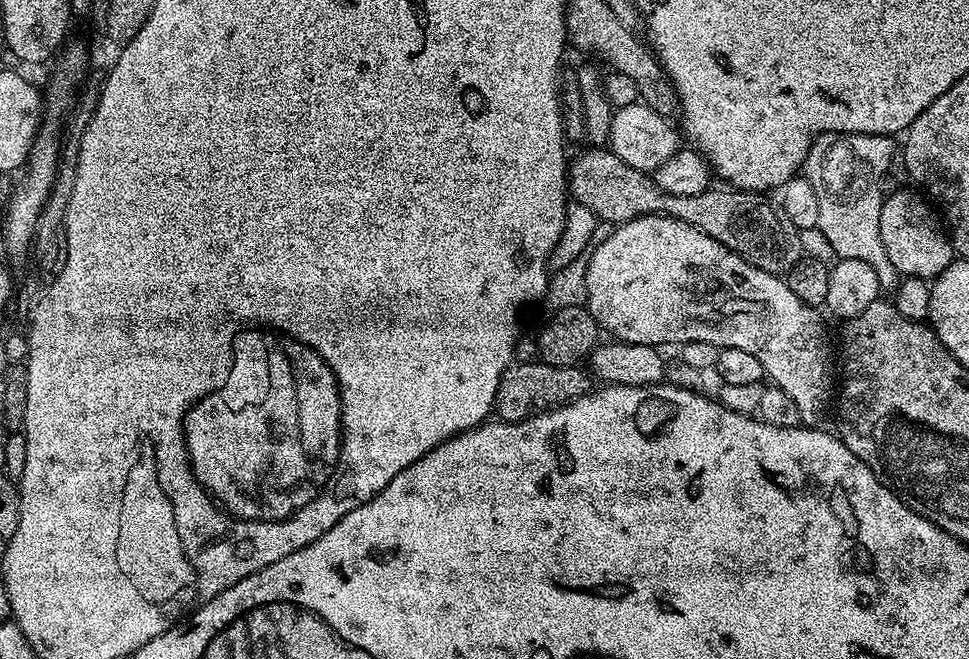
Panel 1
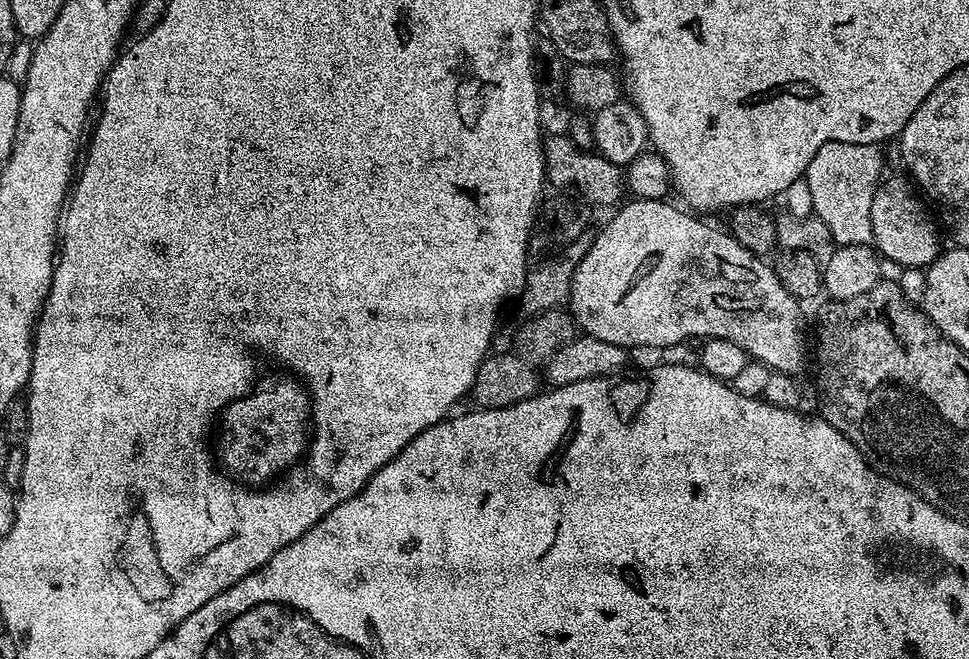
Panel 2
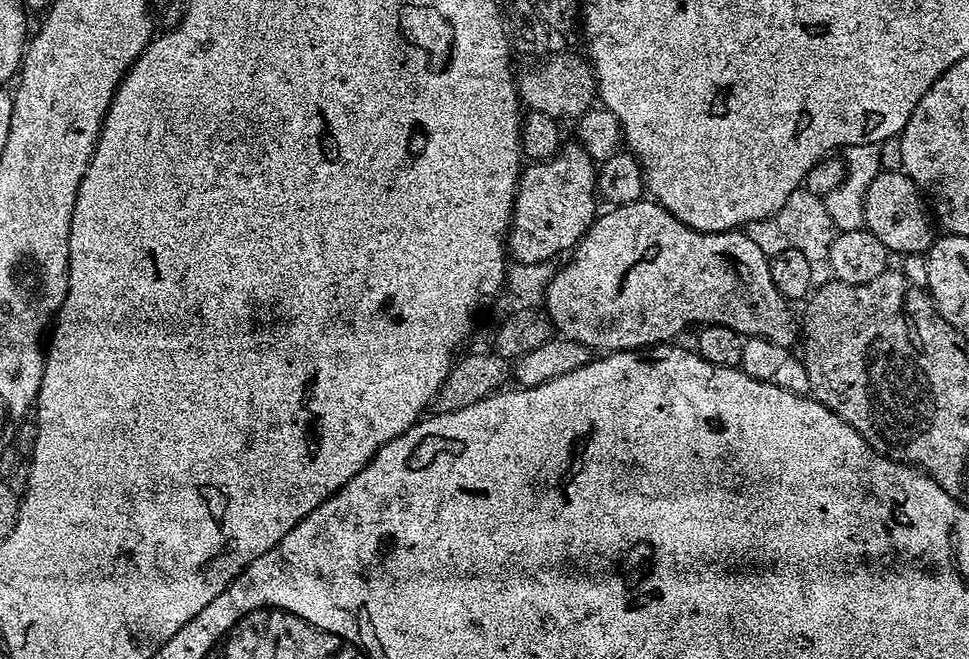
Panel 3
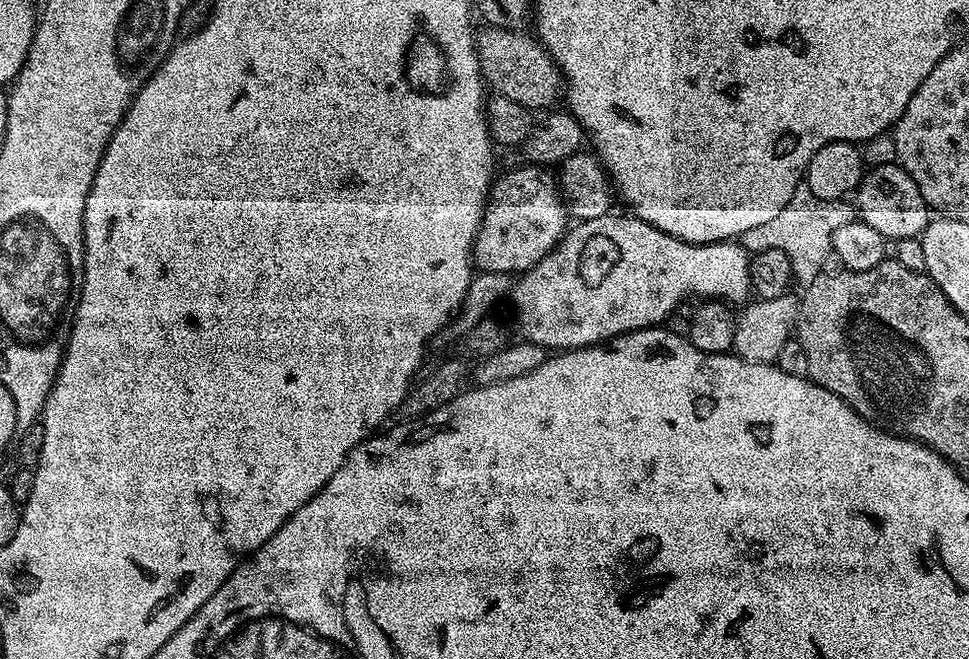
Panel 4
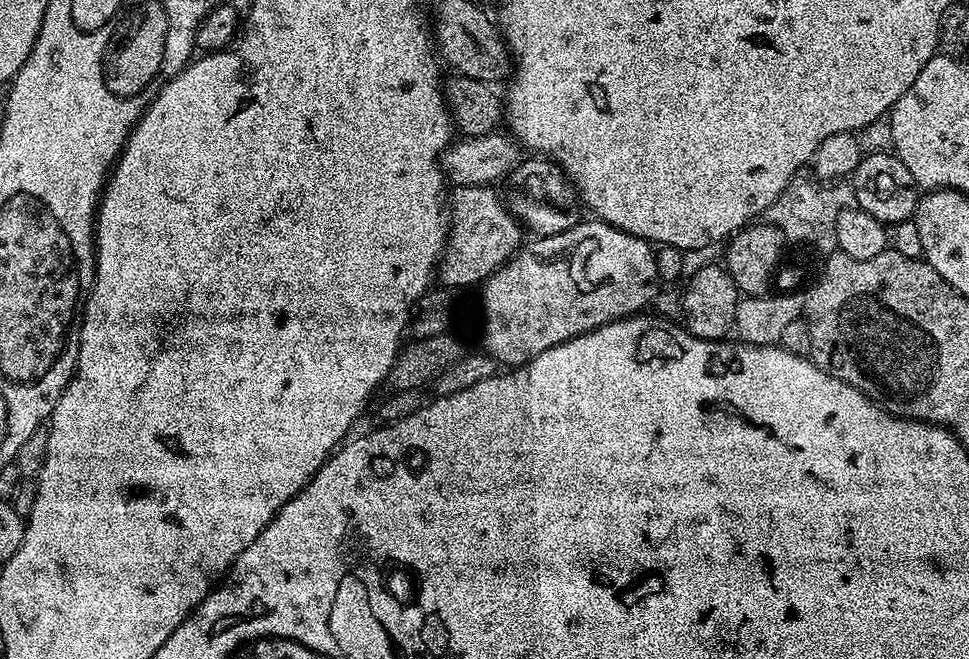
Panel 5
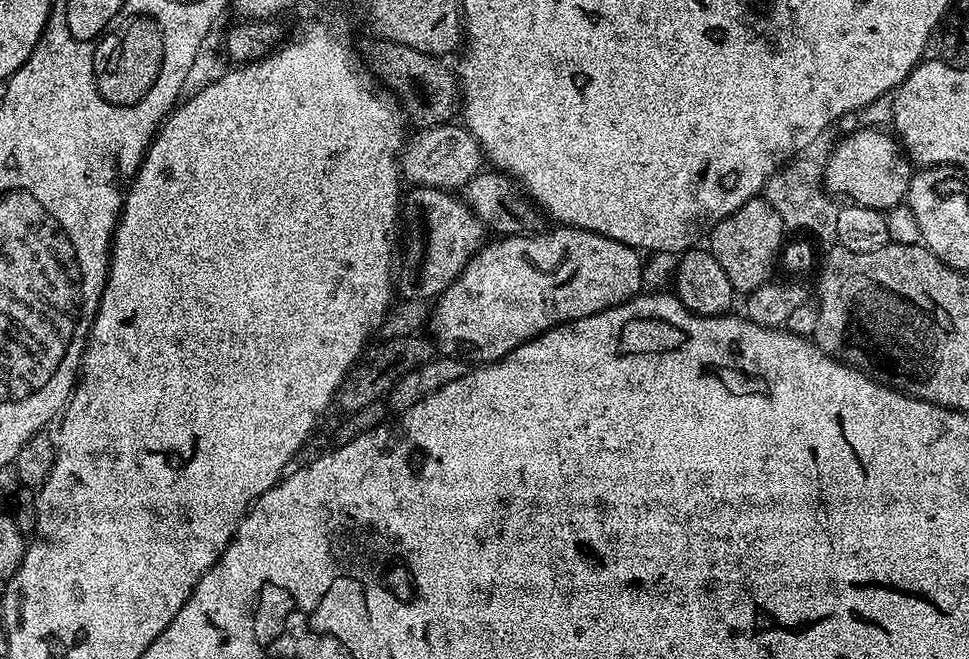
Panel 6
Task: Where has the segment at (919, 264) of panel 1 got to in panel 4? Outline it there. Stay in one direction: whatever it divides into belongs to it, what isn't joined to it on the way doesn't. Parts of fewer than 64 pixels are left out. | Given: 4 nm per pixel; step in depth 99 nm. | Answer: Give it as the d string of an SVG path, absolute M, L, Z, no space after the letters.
M899 163L886 165L878 165L869 167L863 175L863 180L854 192L854 204L858 209L859 219L866 222L866 226L874 226L874 230L878 230L878 234L882 234L884 239L889 242L895 242L902 238L917 238L924 231L924 227L928 225L930 219L930 209L928 204L922 198L922 194L918 190L918 186L914 182L914 178L910 178L910 174L905 168L901 168Z

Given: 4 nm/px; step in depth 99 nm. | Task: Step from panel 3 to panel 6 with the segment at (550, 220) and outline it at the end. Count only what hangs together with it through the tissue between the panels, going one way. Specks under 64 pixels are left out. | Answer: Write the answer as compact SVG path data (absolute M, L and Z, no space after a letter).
M419 186L411 189L413 192L403 197L402 210L408 217L416 216L416 229L408 240L408 252L416 259L416 276L408 276L404 281L399 281L398 292L401 297L415 298L418 300L435 301L447 288L462 274L462 270L474 259L476 253L486 243L486 229L484 223L472 213L472 207L465 204L459 195L443 188L422 188Z

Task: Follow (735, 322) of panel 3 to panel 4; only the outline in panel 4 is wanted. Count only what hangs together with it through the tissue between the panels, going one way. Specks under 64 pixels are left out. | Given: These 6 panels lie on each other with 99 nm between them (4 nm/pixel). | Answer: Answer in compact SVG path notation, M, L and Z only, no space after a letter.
M590 218L589 220L579 221L575 226L569 227L564 233L564 237L560 243L556 245L554 251L546 254L546 258L542 258L542 262L538 262L538 266L534 266L530 271L523 273L513 283L510 293L510 305L516 311L516 328L520 331L519 339L529 344L537 344L545 350L571 350L574 348L590 348L593 346L603 345L609 340L613 340L615 336L624 336L627 332L634 330L642 330L643 328L654 328L665 323L664 319L679 306L684 300L684 295L700 296L696 298L719 298L721 301L727 302L732 306L740 306L745 303L753 295L752 275L750 274L750 266L752 261L750 253L746 251L741 244L732 240L721 240L719 244L687 244L678 238L674 238L670 234L666 234L662 230L658 230L654 225L647 224L645 220L636 220L633 223L632 232L620 232L617 236L612 236L608 240L608 277L604 280L604 285L600 288L600 227L602 221L598 218Z

